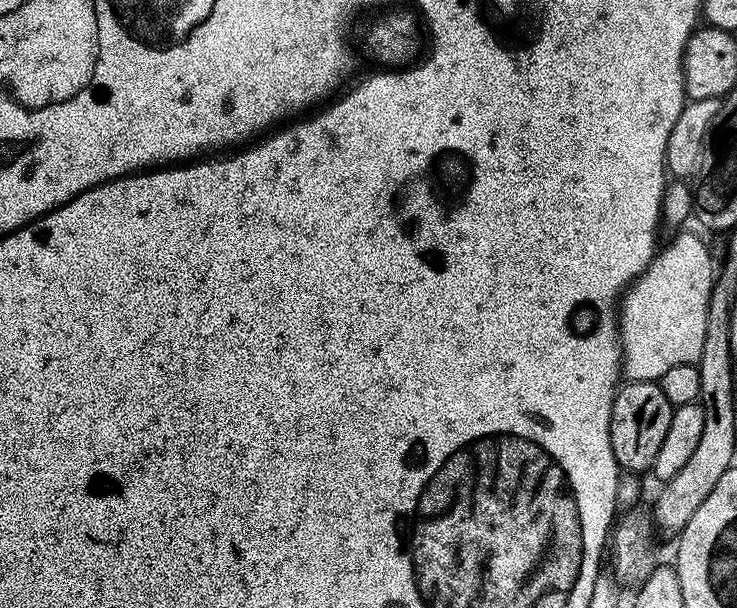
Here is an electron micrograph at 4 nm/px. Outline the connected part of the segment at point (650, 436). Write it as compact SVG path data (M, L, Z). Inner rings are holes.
M651 380L624 382L617 387L610 414L610 446L625 473L647 473L652 469L654 458L658 458L658 450L666 439L666 430L670 430L673 407L666 394L662 394L659 383Z

